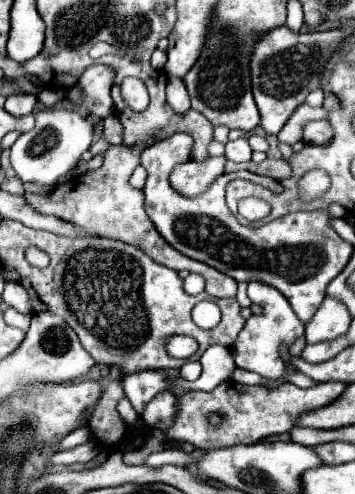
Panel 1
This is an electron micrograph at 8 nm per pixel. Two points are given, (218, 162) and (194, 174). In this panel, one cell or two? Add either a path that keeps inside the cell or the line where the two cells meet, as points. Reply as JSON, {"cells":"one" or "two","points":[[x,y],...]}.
{"cells":"one","points":[[207,175]]}

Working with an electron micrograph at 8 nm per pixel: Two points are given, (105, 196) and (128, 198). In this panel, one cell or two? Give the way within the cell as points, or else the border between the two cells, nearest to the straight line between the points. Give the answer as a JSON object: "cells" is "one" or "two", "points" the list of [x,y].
{"cells":"one","points":[[117,203]]}

